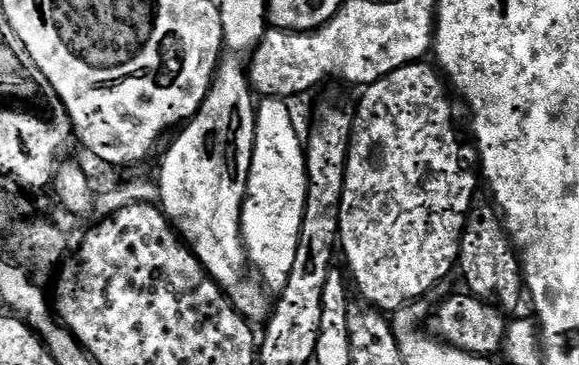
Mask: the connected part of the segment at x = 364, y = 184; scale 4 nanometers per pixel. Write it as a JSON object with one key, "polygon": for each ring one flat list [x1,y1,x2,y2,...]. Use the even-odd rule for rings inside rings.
{"polygon":[[428,62,407,64,391,72,389,76,382,77,378,82,367,85,363,89,364,97,361,98,360,105,354,108,352,145,348,148,348,165,344,175,338,244,342,249,342,256,344,252,345,262,343,261,343,263,350,273,351,283,354,285,355,291,356,288,360,291,361,297,359,296,359,299,365,305,378,308,385,314,395,314,399,308,405,308,406,305,424,298,424,295,435,284,442,283,451,272,454,272,460,258,460,239,464,233,464,228,468,225,468,214,474,207,472,199,476,196,476,176,478,180,478,172,474,167,473,149,471,152,460,141,460,136,456,133,456,124,452,121,452,100,448,97,449,89,446,87,445,77,431,63,429,64]]}

